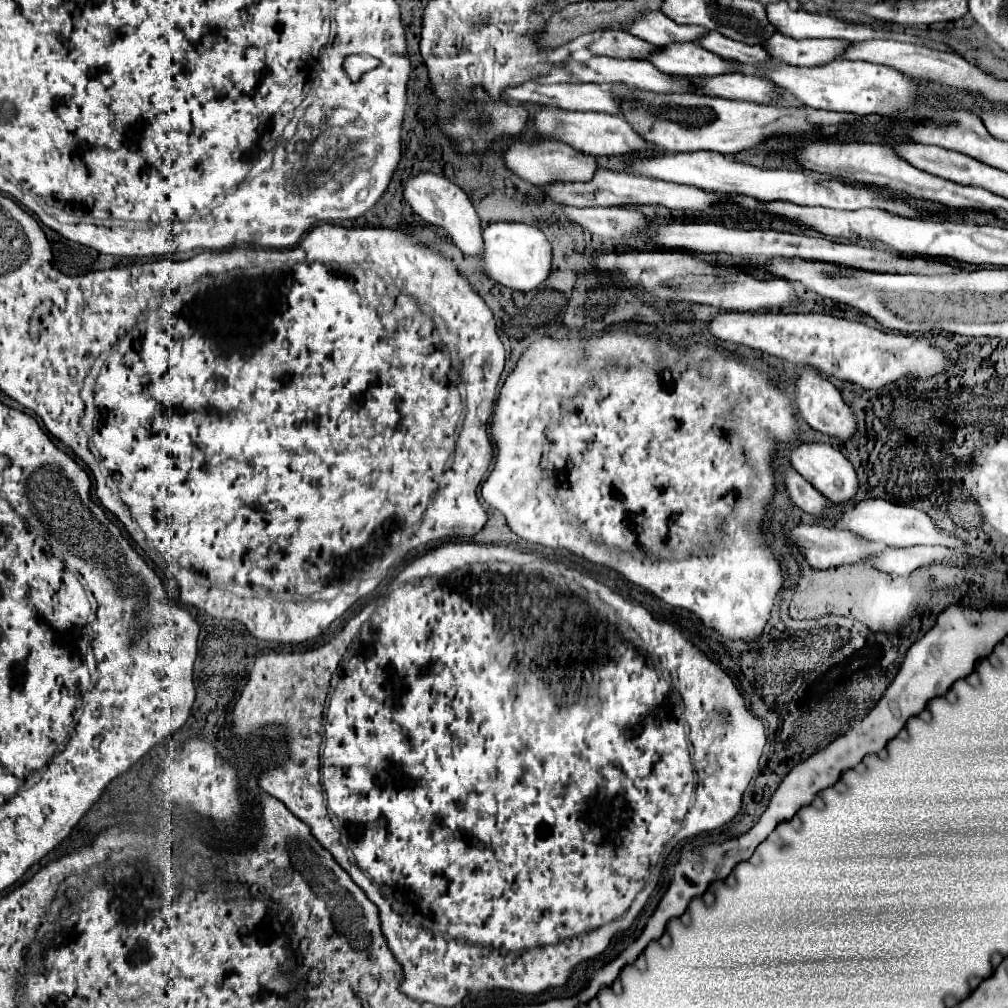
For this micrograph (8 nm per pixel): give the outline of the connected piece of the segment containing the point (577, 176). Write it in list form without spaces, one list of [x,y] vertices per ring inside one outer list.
[[[516,141],[506,153],[504,163],[510,171],[520,175],[522,179],[534,183],[534,185],[552,185],[552,183],[586,183],[594,177],[594,171],[598,171],[598,163],[594,155],[582,153],[566,143],[560,141],[544,141],[544,143],[524,143]]]

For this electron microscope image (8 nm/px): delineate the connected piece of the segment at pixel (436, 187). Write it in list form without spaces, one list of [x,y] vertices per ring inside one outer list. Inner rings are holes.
[[[420,173],[418,177],[412,177],[406,183],[404,199],[412,205],[414,213],[418,213],[426,223],[436,225],[436,227],[444,227],[464,255],[478,257],[482,253],[480,219],[478,219],[470,199],[468,199],[468,195],[458,185],[454,185],[446,177],[438,177],[434,173]]]

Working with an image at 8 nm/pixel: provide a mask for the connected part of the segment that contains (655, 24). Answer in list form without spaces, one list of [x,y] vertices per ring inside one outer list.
[[[656,11],[644,13],[644,17],[640,15],[638,21],[626,25],[626,31],[656,47],[666,47],[670,43],[682,43],[682,41],[698,41],[698,37],[704,37],[708,33],[706,29],[696,25],[678,25],[664,13]]]

